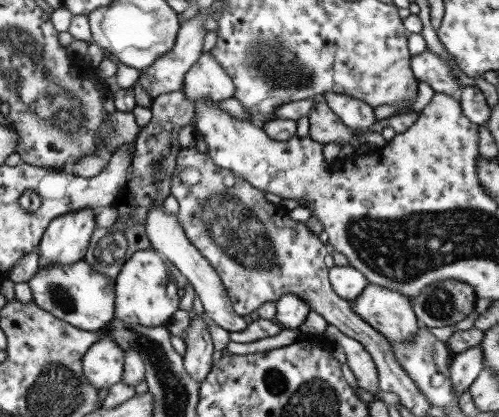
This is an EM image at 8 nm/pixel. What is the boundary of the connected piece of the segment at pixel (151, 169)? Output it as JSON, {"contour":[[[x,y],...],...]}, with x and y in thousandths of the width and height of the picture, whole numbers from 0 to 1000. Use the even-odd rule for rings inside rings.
{"contour":[[[351,216],[319,225],[301,247],[303,283],[299,293],[279,307],[269,338],[269,369],[263,388],[263,412],[253,429],[246,453],[238,456],[228,484],[218,494],[228,499],[238,518],[226,532],[226,542],[214,549],[192,547],[186,552],[174,588],[174,602],[166,621],[182,638],[182,645],[230,667],[242,635],[271,602],[305,597],[299,571],[291,564],[291,516],[305,499],[323,494],[341,465],[339,429],[353,403],[353,372],[365,357],[355,341],[355,319],[363,305],[379,300],[389,276],[389,252],[375,237],[367,216]],[[222,573],[236,592],[228,604],[212,597]]]}

